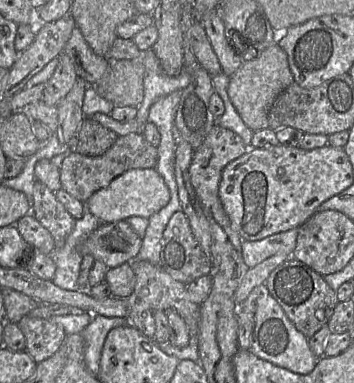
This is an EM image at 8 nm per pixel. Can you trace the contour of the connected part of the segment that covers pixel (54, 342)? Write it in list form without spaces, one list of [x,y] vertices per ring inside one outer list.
[[[25,315],[17,324],[26,339],[25,351],[37,364],[55,354],[67,336],[63,327],[50,319]]]

